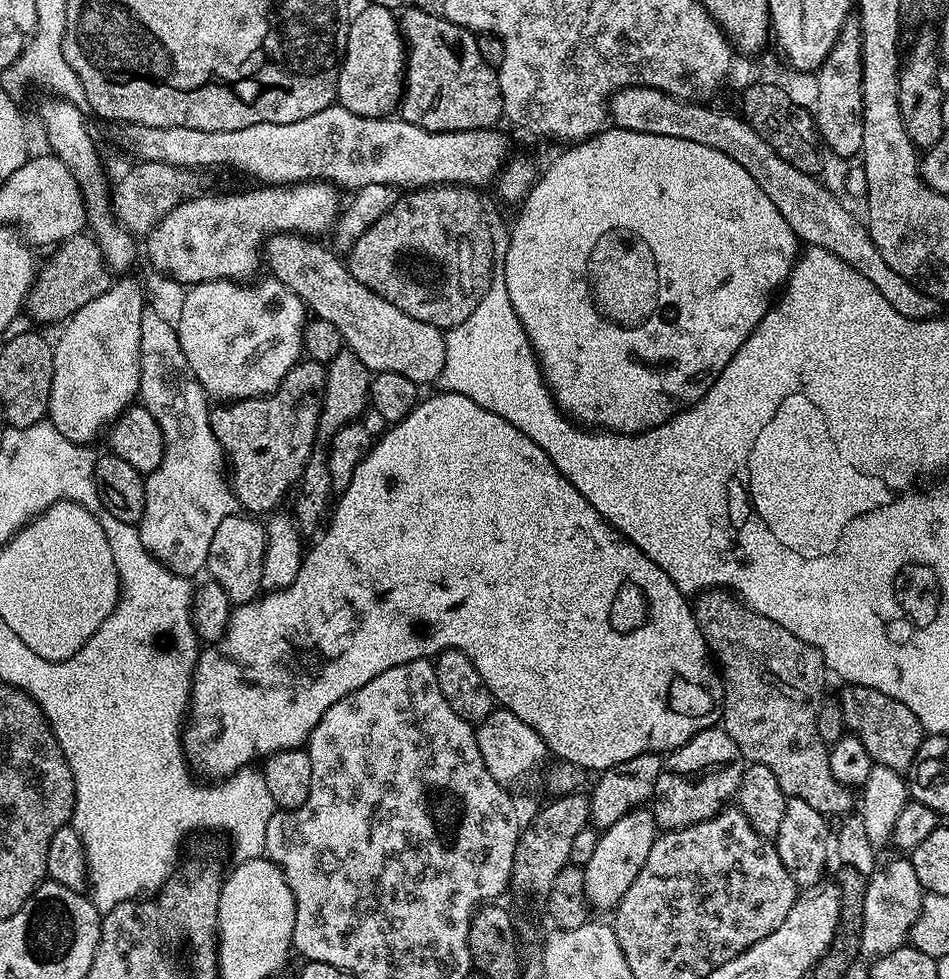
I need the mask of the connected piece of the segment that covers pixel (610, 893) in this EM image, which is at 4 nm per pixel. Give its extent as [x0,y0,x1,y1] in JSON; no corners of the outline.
[582,806,658,912]

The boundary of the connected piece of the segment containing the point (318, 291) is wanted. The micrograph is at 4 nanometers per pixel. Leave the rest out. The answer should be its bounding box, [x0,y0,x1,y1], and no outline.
[262,232,446,386]

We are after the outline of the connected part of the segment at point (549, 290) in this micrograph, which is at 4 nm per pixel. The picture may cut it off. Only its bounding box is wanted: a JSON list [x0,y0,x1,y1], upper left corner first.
[502,126,802,434]

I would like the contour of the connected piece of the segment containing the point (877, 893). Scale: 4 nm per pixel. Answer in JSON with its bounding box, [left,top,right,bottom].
[860,859,925,962]

